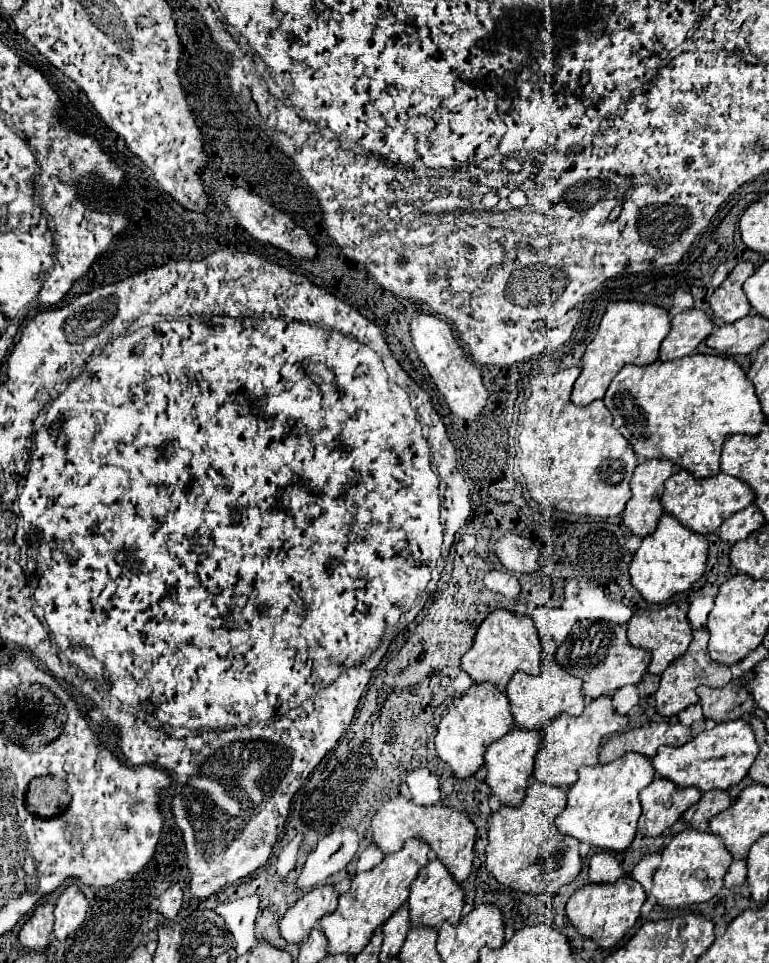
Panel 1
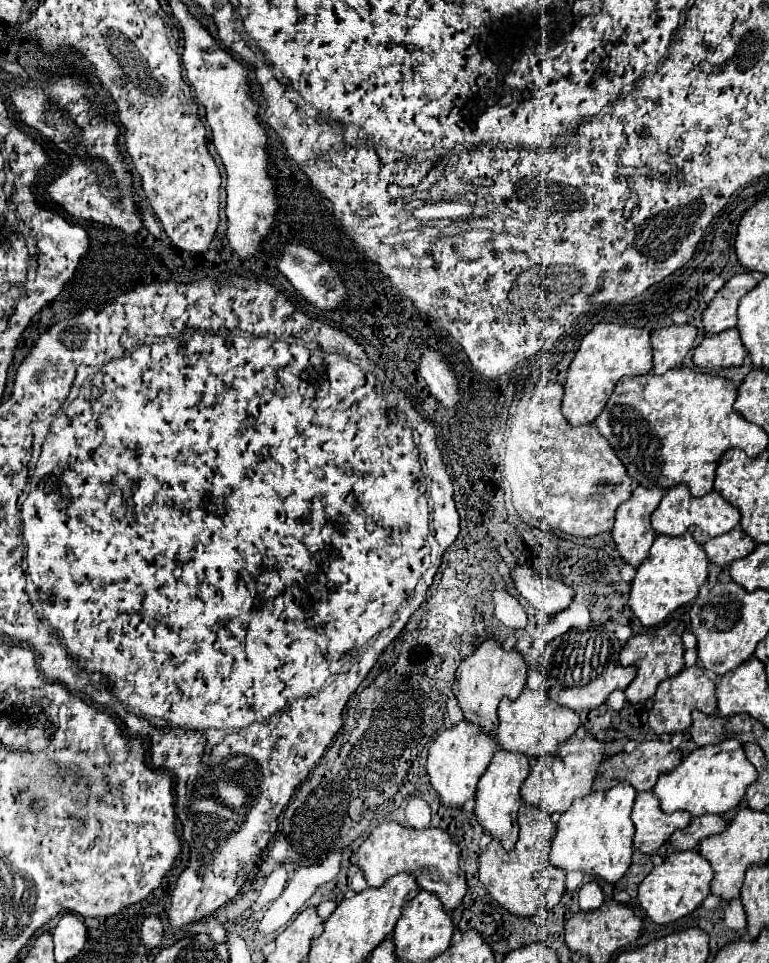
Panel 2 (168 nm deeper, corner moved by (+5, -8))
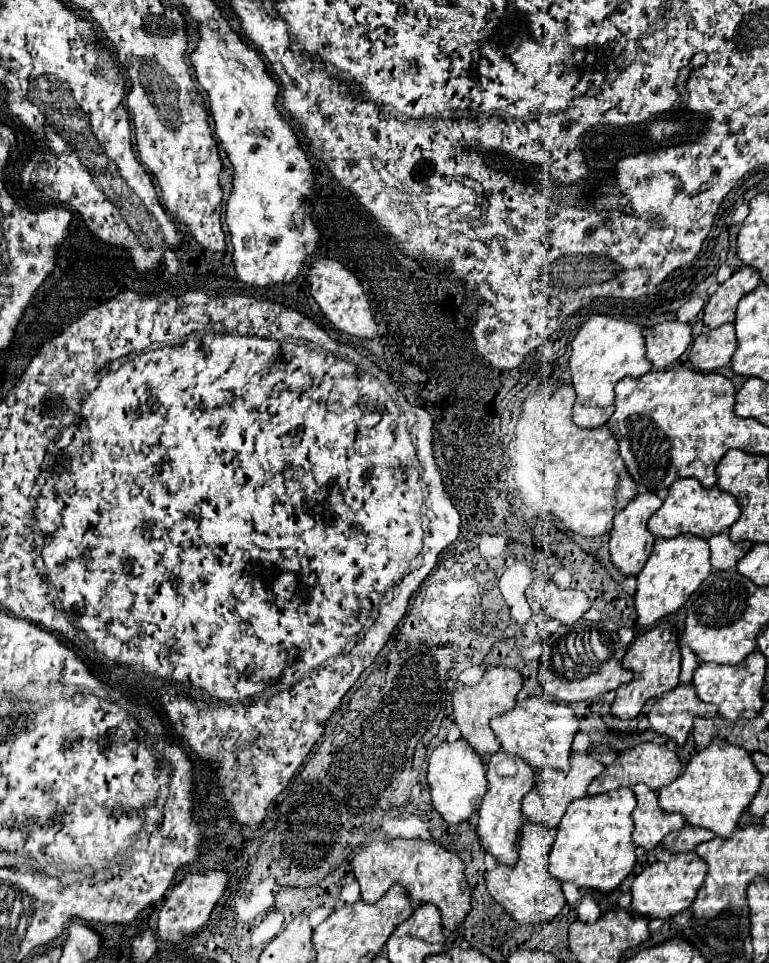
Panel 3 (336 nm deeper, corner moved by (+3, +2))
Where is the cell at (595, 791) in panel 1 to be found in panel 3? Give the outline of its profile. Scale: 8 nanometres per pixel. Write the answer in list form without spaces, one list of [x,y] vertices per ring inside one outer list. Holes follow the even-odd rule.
[[[627,787],[573,801],[557,827],[549,873],[559,881],[575,883],[579,889],[599,893],[615,891],[635,865],[635,845],[631,841],[633,809],[635,795]]]

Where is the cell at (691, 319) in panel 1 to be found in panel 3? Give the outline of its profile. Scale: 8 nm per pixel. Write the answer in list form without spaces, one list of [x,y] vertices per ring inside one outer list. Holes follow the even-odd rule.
[[[665,321],[665,323],[659,323],[655,327],[649,327],[643,331],[643,337],[645,337],[645,343],[647,343],[647,353],[645,357],[659,369],[665,369],[669,365],[673,365],[683,353],[685,349],[689,347],[691,343],[691,327],[687,323],[681,323],[681,321]]]

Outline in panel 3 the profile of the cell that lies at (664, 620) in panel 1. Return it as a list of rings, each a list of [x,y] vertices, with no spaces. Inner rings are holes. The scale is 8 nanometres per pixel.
[[[663,621],[637,637],[623,657],[623,667],[633,671],[633,681],[617,689],[615,701],[611,703],[611,715],[619,719],[635,719],[649,699],[661,697],[663,693],[675,689],[679,685],[679,663],[681,653],[677,645],[677,629],[671,623]]]

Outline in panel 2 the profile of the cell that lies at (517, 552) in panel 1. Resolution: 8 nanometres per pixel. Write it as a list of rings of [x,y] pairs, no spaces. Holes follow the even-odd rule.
[[[517,563],[511,571],[511,579],[519,595],[523,595],[535,609],[549,617],[563,611],[573,601],[571,587],[567,587],[563,581],[537,575],[529,565]]]

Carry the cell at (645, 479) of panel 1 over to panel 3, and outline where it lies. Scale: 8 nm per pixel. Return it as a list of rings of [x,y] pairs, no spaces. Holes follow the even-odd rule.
[[[643,491],[623,511],[619,511],[619,515],[615,515],[615,527],[613,527],[611,539],[609,539],[609,553],[611,553],[611,563],[617,567],[617,571],[621,575],[635,577],[643,569],[645,561],[649,559],[649,555],[653,551],[655,537],[647,529],[647,521],[661,507],[661,503],[663,501],[655,493]]]

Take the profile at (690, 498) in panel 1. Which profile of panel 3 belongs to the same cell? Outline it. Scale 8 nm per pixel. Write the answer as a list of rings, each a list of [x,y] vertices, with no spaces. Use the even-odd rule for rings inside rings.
[[[677,479],[669,487],[669,495],[663,501],[661,509],[649,519],[649,531],[655,537],[663,537],[663,539],[671,539],[681,533],[691,533],[691,535],[709,539],[717,533],[727,531],[739,519],[739,513],[741,511],[739,511],[737,499],[733,495],[721,491],[719,487],[705,489],[695,479]]]

